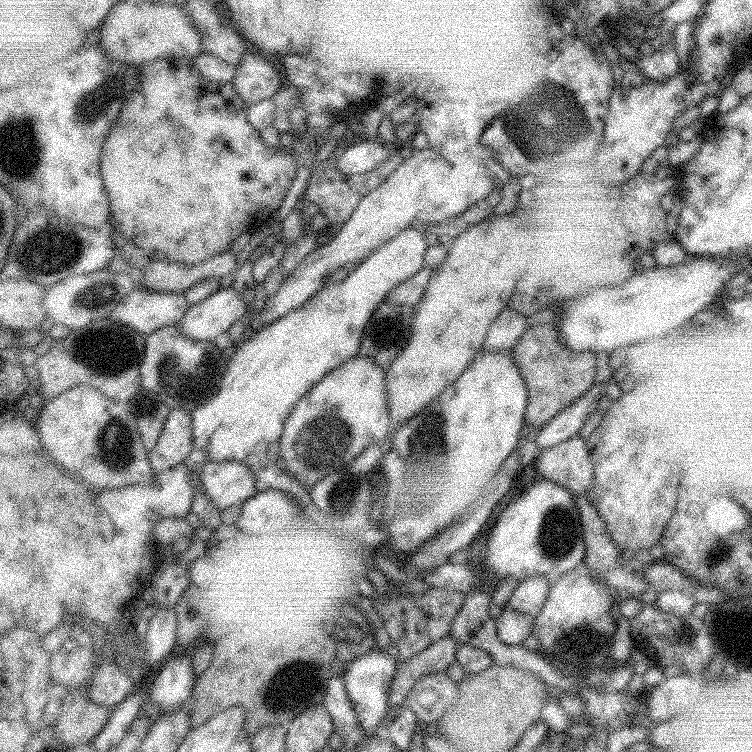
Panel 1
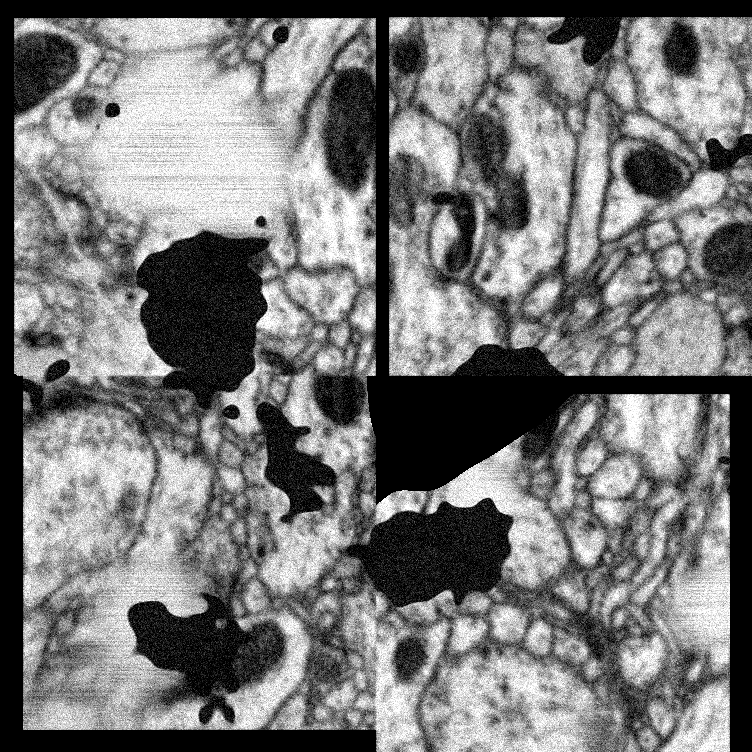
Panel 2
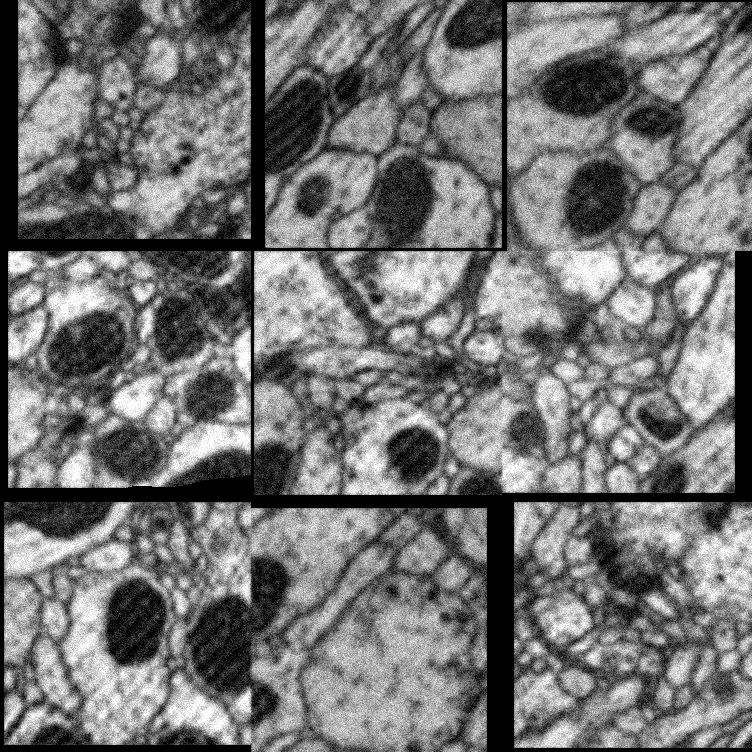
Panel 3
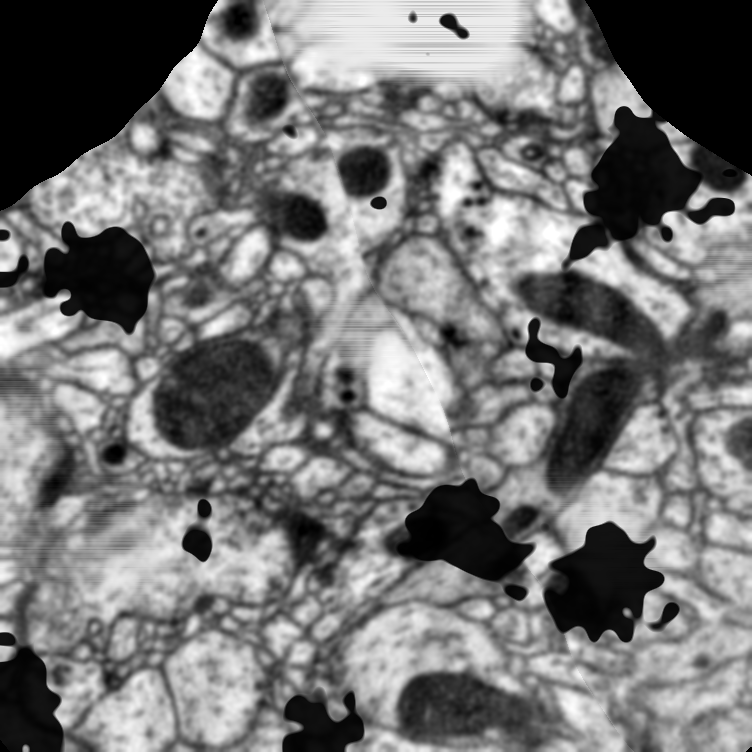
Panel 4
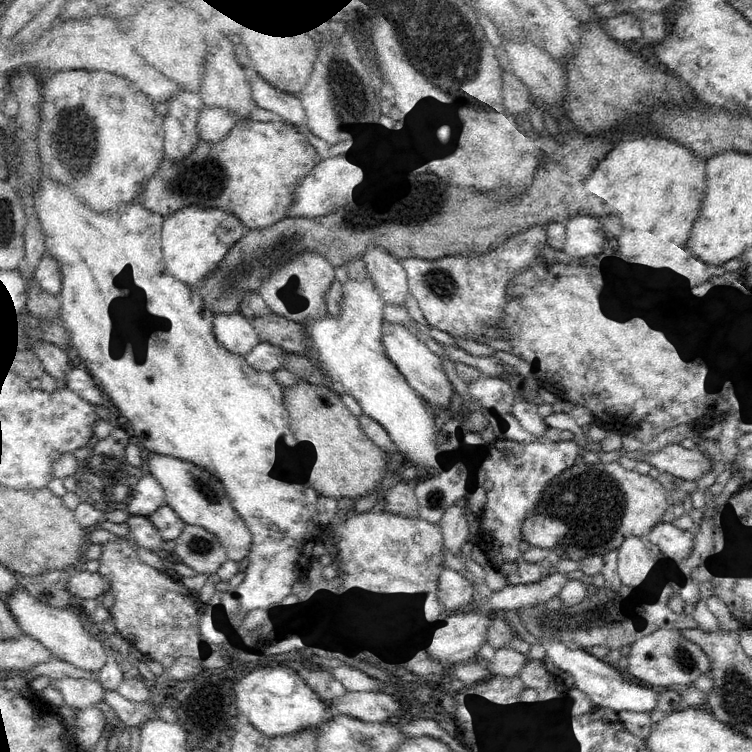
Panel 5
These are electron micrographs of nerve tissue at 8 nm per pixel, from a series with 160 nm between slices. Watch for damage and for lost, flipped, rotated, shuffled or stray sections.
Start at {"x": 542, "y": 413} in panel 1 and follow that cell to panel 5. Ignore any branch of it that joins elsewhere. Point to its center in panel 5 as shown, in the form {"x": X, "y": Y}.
{"x": 340, "y": 460}

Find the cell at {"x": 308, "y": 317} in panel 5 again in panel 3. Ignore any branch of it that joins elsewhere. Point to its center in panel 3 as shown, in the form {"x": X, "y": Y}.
{"x": 373, "y": 125}

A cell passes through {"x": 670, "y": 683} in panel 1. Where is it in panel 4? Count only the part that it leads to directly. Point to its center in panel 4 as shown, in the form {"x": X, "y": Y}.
{"x": 554, "y": 6}

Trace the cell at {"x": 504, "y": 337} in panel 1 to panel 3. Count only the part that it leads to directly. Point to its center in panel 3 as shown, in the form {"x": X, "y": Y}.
{"x": 416, "y": 124}

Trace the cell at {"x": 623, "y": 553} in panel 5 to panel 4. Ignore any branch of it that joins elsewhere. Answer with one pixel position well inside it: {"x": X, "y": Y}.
{"x": 105, "y": 368}

